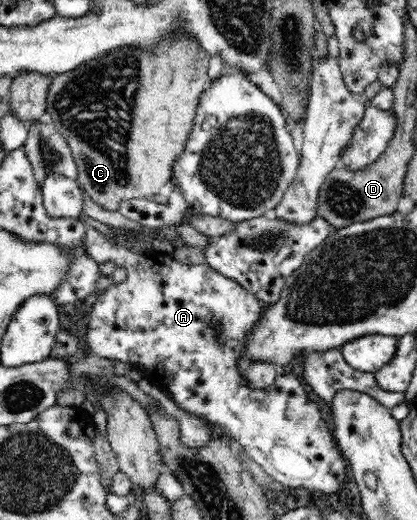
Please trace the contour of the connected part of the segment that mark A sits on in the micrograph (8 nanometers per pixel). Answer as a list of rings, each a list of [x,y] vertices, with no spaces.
[[[93,227],[85,232],[84,248],[97,264],[113,261],[115,266],[125,267],[127,276],[124,282],[113,283],[96,296],[85,333],[91,355],[140,366],[143,378],[160,387],[180,409],[203,417],[211,426],[222,428],[265,474],[289,490],[302,492],[307,488],[335,494],[351,482],[351,470],[343,453],[339,452],[335,434],[331,434],[321,406],[309,400],[301,378],[291,374],[279,376],[267,388],[255,389],[247,388],[247,383],[239,374],[231,374],[233,340],[241,336],[241,328],[245,328],[245,324],[249,324],[249,320],[253,320],[263,306],[263,302],[252,292],[231,277],[217,273],[207,263],[187,265],[174,259],[172,254],[134,253],[113,243]]]

